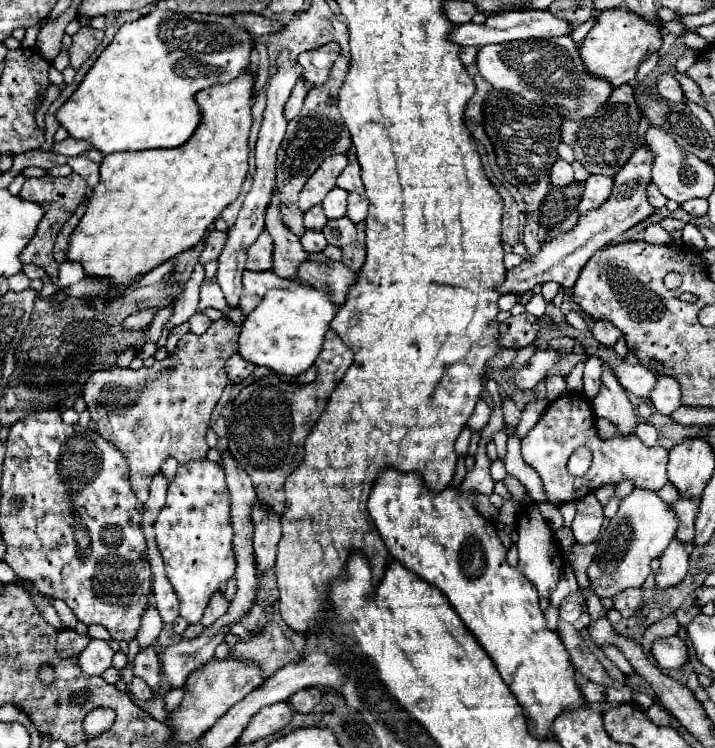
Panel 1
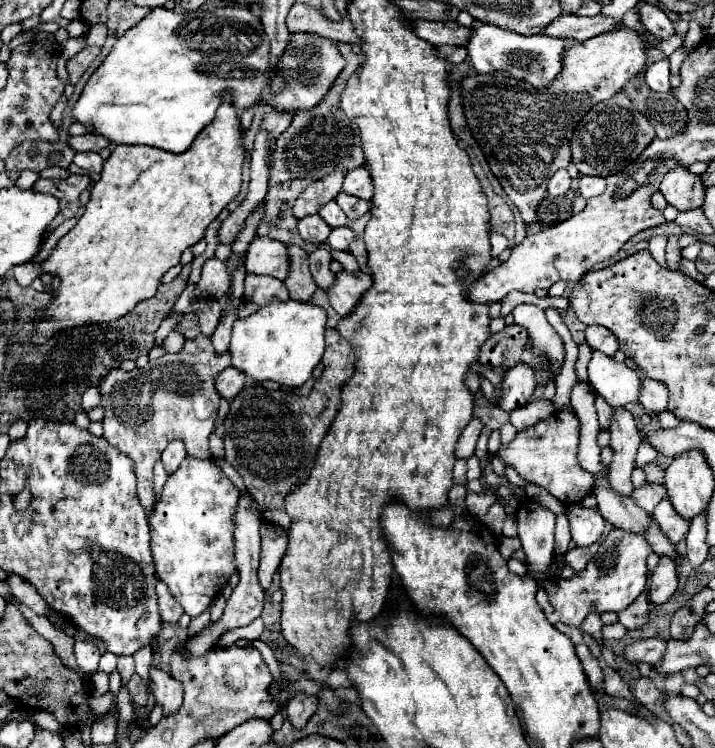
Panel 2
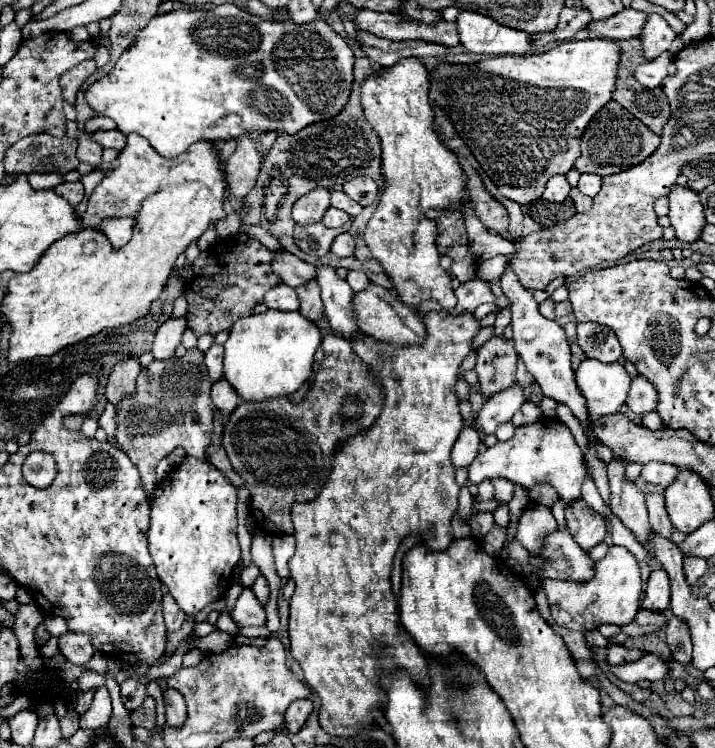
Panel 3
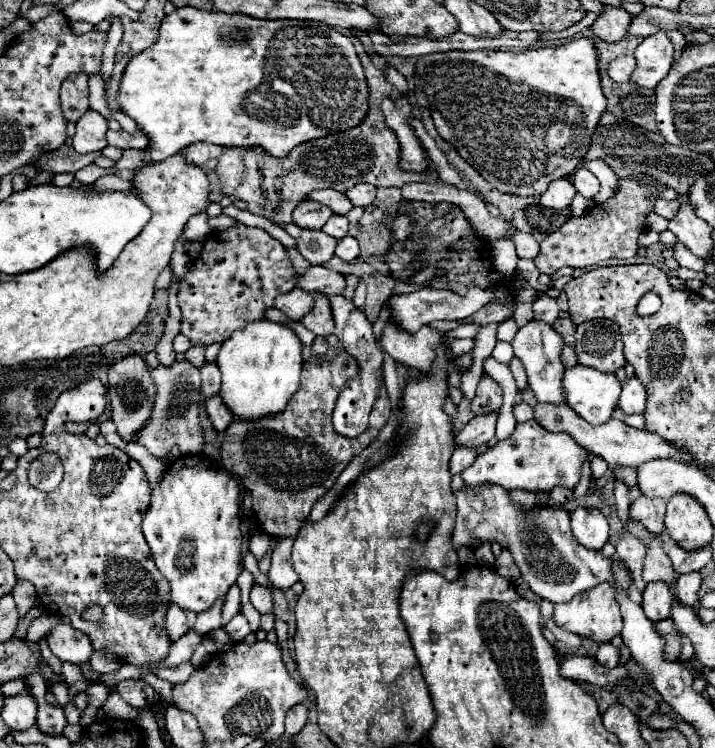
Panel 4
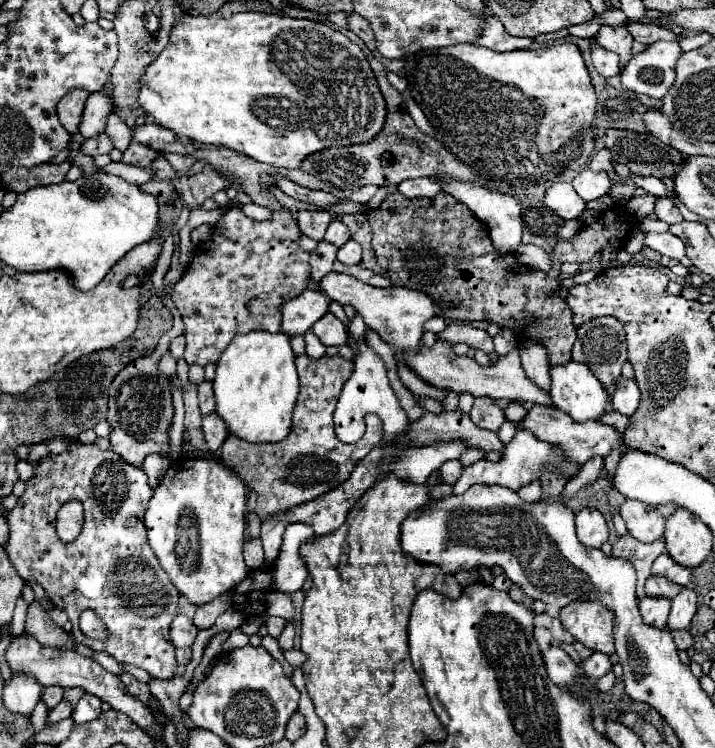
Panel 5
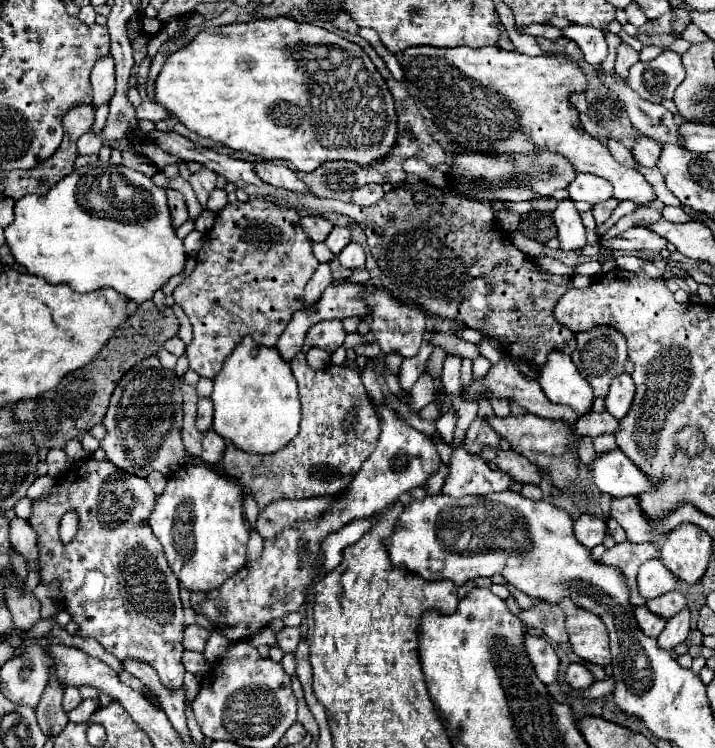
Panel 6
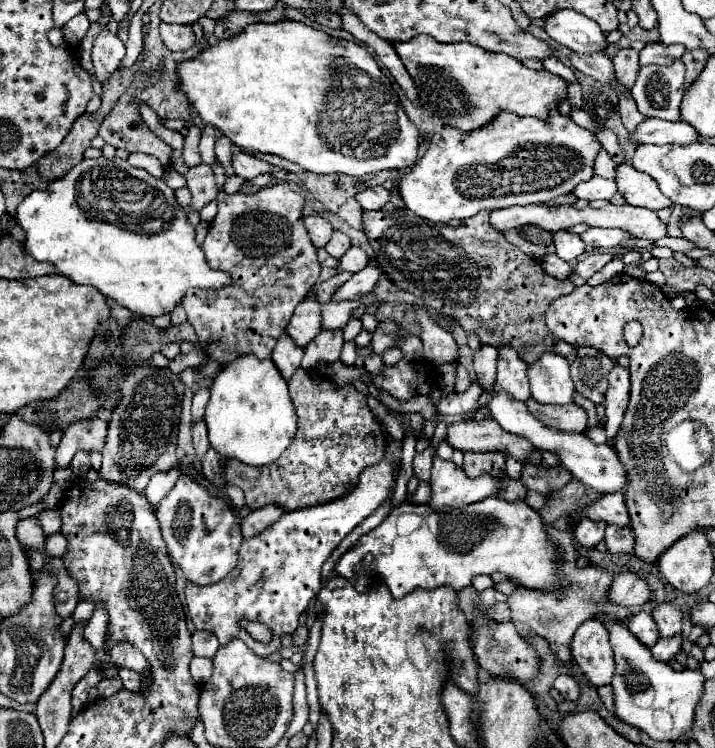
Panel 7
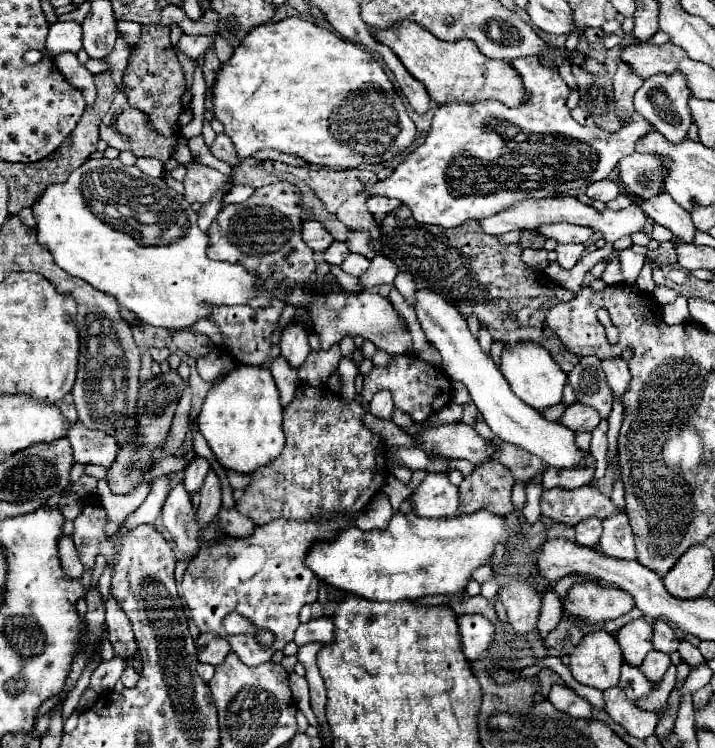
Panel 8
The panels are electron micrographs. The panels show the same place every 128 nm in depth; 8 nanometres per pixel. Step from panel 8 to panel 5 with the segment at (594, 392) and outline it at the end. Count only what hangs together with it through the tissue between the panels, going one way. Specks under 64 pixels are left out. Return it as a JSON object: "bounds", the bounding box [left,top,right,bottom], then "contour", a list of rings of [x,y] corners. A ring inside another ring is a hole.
{"bounds":[572,316,626,388],"contour":[[[608,316],[608,318],[594,318],[578,328],[578,340],[572,350],[572,360],[590,368],[590,372],[608,388],[620,378],[620,370],[626,362],[626,332],[622,324]]]}

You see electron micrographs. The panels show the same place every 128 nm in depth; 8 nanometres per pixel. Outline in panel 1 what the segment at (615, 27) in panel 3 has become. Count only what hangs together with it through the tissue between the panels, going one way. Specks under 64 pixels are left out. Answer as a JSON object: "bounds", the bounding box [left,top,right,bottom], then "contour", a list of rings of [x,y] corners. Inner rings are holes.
{"bounds":[450,10,572,46],"contour":[[[520,10],[520,12],[506,12],[506,14],[492,14],[486,18],[484,24],[476,26],[472,22],[460,24],[450,32],[450,38],[458,46],[484,46],[484,44],[502,44],[510,40],[528,40],[528,38],[552,38],[552,36],[570,36],[572,28],[568,20],[552,16],[548,10]]]}

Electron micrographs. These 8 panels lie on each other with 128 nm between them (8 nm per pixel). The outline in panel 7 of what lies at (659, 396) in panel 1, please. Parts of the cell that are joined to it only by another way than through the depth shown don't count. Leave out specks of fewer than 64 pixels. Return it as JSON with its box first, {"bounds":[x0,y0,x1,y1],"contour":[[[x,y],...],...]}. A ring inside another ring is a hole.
{"bounds":[606,364,630,448],"contour":[[[616,364],[612,372],[608,374],[608,390],[606,390],[606,436],[608,446],[614,448],[614,436],[622,424],[622,416],[626,410],[626,404],[630,400],[630,374],[628,368]]]}

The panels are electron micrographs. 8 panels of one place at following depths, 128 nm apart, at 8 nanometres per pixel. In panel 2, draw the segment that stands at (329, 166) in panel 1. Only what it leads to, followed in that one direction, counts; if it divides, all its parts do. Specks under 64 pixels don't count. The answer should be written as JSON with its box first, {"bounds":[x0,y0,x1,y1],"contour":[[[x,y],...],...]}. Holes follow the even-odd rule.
{"bounds":[292,172,344,218],"contour":[[[334,172],[314,184],[310,184],[294,202],[292,214],[296,214],[296,218],[304,218],[304,216],[312,216],[318,214],[318,210],[334,200],[338,196],[338,192],[342,190],[342,180],[344,180],[344,172]]]}

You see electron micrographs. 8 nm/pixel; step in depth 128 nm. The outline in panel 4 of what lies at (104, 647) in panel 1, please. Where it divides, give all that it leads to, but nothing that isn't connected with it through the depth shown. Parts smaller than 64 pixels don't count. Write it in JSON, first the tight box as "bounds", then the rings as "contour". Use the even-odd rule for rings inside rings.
{"bounds":[44,622,94,664],"contour":[[[66,622],[54,624],[46,632],[44,638],[46,638],[50,650],[54,652],[54,656],[58,656],[62,662],[80,664],[80,662],[86,662],[94,652],[88,636],[84,636],[82,632],[78,632],[76,628],[72,628]]]}

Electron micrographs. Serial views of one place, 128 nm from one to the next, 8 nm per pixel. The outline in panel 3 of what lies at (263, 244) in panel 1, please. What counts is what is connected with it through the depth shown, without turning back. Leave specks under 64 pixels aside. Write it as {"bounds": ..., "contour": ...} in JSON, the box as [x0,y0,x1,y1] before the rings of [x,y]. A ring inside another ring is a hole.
{"bounds":[272,250,316,288],"contour":[[[286,250],[276,252],[276,260],[274,260],[272,268],[282,278],[282,282],[292,288],[302,286],[308,280],[316,280],[316,266],[302,262],[300,258],[296,258],[294,254],[290,254]]]}

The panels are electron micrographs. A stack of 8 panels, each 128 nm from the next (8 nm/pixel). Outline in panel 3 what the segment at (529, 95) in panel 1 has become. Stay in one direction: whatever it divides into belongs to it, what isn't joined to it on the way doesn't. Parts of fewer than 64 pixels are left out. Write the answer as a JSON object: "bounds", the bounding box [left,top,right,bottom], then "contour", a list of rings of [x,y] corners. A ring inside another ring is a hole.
{"bounds":[456,12,534,56],"contour":[[[460,12],[456,18],[460,42],[466,50],[484,56],[528,56],[534,54],[526,32],[496,24],[480,12]]]}

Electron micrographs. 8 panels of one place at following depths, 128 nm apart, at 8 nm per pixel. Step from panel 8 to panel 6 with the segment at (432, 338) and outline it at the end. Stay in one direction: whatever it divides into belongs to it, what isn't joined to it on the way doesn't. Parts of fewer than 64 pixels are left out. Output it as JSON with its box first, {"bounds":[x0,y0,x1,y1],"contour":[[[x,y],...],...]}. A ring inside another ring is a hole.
{"bounds":[590,448,652,498],"contour":[[[618,448],[598,454],[590,464],[590,472],[598,490],[614,498],[638,496],[652,486],[644,472]]]}

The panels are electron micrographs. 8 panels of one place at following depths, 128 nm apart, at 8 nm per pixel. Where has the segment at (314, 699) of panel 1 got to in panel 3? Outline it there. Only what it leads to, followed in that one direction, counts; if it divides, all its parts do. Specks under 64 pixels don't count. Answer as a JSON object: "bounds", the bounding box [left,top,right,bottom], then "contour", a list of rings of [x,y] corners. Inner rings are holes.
{"bounds":[286,700,312,732],"contour":[[[294,700],[290,706],[288,706],[288,710],[286,710],[286,728],[288,728],[288,732],[298,732],[302,726],[304,726],[304,722],[306,722],[306,718],[310,716],[310,712],[312,712],[312,700]]]}

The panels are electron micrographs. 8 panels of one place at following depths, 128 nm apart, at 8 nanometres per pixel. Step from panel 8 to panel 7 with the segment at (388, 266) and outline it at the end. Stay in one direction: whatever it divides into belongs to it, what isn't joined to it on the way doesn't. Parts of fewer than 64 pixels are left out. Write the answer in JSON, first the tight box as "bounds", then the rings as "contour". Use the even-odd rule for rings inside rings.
{"bounds":[332,262,384,300],"contour":[[[370,262],[362,272],[354,274],[344,286],[340,286],[332,300],[362,300],[362,296],[372,292],[374,284],[378,282],[378,278],[382,274],[384,274],[384,270]]]}

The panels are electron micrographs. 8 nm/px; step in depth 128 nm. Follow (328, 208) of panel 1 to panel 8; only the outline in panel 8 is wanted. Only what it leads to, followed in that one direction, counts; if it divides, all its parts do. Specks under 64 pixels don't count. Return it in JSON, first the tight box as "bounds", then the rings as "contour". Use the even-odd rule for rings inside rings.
{"bounds":[324,242,350,266],"contour":[[[332,242],[332,246],[324,252],[324,260],[326,260],[328,264],[340,266],[342,260],[344,260],[348,254],[350,254],[350,252],[348,252],[348,248],[346,248],[344,242]]]}

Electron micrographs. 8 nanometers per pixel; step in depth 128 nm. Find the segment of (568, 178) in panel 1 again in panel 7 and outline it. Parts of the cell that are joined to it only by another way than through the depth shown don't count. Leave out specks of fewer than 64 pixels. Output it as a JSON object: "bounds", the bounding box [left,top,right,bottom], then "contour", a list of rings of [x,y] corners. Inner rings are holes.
{"bounds":[554,230,586,262],"contour":[[[566,230],[554,234],[554,246],[556,246],[556,256],[564,262],[574,262],[586,252],[586,244],[580,240],[580,236],[570,234]]]}

